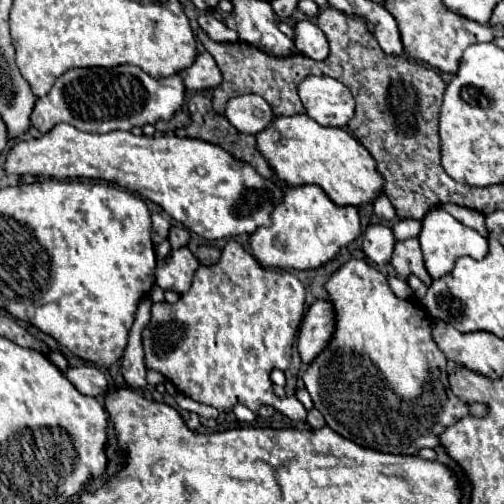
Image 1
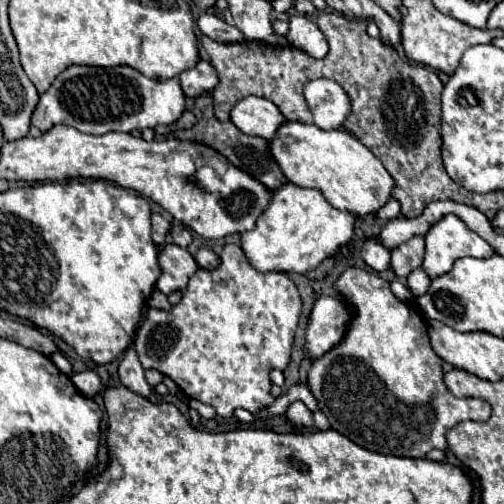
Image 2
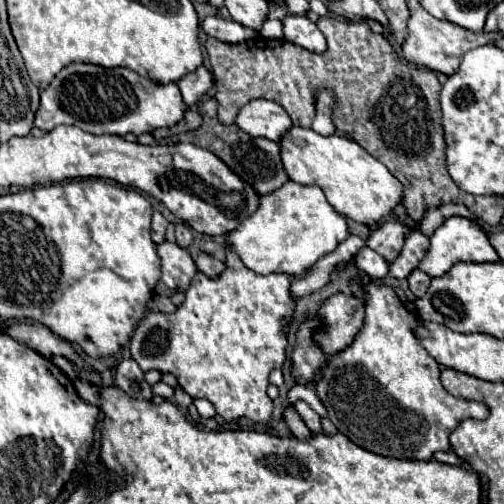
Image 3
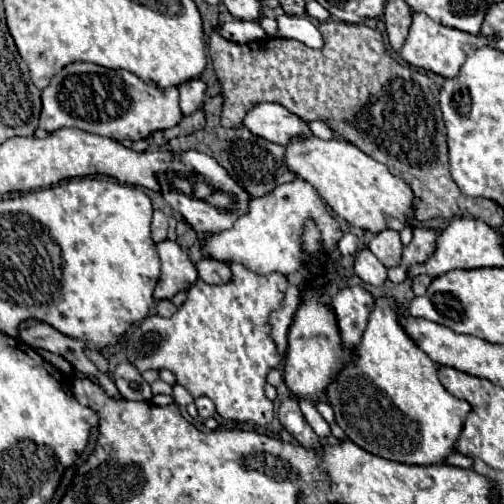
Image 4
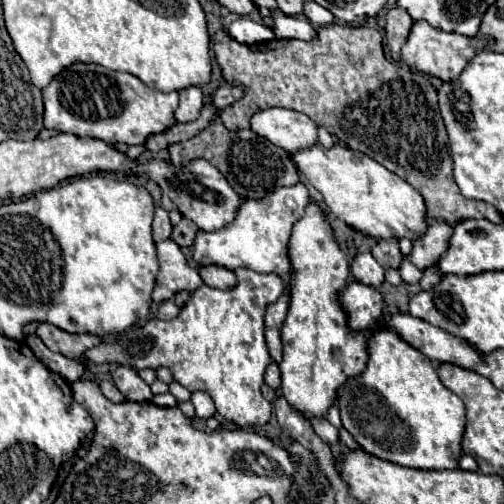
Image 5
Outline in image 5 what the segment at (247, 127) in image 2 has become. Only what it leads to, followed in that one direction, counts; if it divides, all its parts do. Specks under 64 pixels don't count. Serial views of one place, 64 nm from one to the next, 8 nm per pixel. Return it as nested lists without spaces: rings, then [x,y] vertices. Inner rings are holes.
[[[268,108],[258,112],[252,116],[252,130],[290,154],[312,148],[318,142],[316,122],[306,114],[286,108]]]

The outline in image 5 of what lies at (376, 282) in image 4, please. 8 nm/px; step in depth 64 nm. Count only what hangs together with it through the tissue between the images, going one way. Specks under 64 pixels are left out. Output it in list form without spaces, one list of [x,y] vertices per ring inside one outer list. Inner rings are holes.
[[[370,252],[358,254],[352,260],[352,276],[356,278],[356,282],[366,284],[366,286],[374,286],[378,288],[384,282],[384,268],[372,258]]]

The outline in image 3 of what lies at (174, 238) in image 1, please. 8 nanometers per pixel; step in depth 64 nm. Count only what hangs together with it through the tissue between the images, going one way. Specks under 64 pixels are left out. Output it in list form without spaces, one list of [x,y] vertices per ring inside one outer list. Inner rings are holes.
[[[178,222],[176,224],[176,242],[182,248],[188,248],[192,244],[192,232],[190,232],[190,228],[184,222]]]

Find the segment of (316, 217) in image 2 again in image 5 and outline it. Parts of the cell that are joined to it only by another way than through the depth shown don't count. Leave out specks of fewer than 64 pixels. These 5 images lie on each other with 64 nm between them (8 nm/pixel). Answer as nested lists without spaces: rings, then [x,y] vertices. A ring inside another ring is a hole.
[[[302,182],[292,188],[276,188],[264,196],[264,200],[244,200],[238,206],[236,218],[226,224],[218,232],[204,232],[200,230],[194,240],[194,254],[192,258],[198,266],[222,266],[228,270],[250,268],[262,274],[286,274],[290,272],[288,260],[288,238],[292,224],[304,214],[306,204],[310,202],[310,194]]]

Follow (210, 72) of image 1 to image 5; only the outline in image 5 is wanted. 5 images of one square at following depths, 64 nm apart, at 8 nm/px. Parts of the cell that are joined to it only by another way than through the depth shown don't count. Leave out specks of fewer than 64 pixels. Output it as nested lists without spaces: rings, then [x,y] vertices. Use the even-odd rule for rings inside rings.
[[[192,86],[186,90],[180,90],[180,104],[174,112],[176,122],[194,122],[200,116],[202,110],[202,92],[200,88]]]

